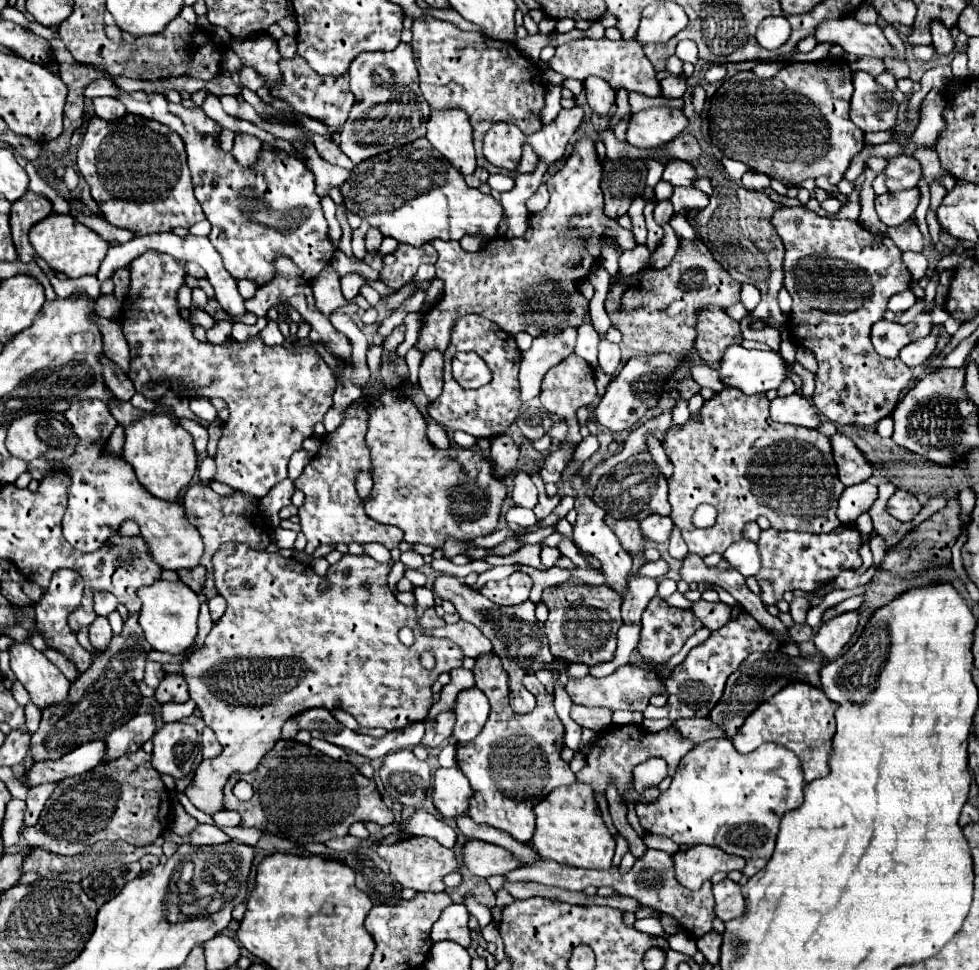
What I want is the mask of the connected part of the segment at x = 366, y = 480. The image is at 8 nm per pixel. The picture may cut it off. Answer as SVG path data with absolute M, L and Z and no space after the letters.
M360 473L360 475L358 475L356 491L358 491L358 497L360 497L360 499L364 499L364 497L372 491L372 477L370 477L368 473Z

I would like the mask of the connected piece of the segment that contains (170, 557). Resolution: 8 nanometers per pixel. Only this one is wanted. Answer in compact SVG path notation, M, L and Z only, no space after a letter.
M98 399L81 400L72 403L64 416L80 437L76 455L66 459L68 475L72 479L72 485L68 489L68 509L62 519L66 541L74 549L90 553L100 549L108 541L110 533L114 533L124 519L134 519L140 525L140 533L150 545L152 557L160 567L174 571L196 567L202 559L204 543L196 527L188 523L184 507L178 501L164 503L148 495L148 491L140 487L128 463L124 463L122 459L104 457L104 445L116 427L116 421L106 405Z

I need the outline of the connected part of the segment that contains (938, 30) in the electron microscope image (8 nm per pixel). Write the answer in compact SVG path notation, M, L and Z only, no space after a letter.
M932 21L930 23L930 33L932 33L932 43L936 47L936 53L948 55L954 49L954 39L950 35L950 29L944 27L944 23Z

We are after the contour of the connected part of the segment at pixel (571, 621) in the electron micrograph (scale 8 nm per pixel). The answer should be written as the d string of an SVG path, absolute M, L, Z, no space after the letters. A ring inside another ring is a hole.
M564 583L562 589L558 585L546 587L542 593L542 603L546 603L550 609L544 627L546 627L546 637L550 641L550 651L556 659L564 659L568 663L596 665L610 661L614 657L616 631L622 625L620 619L622 599L614 595L610 587L568 585L568 583ZM588 629L592 629L592 633L588 633Z

